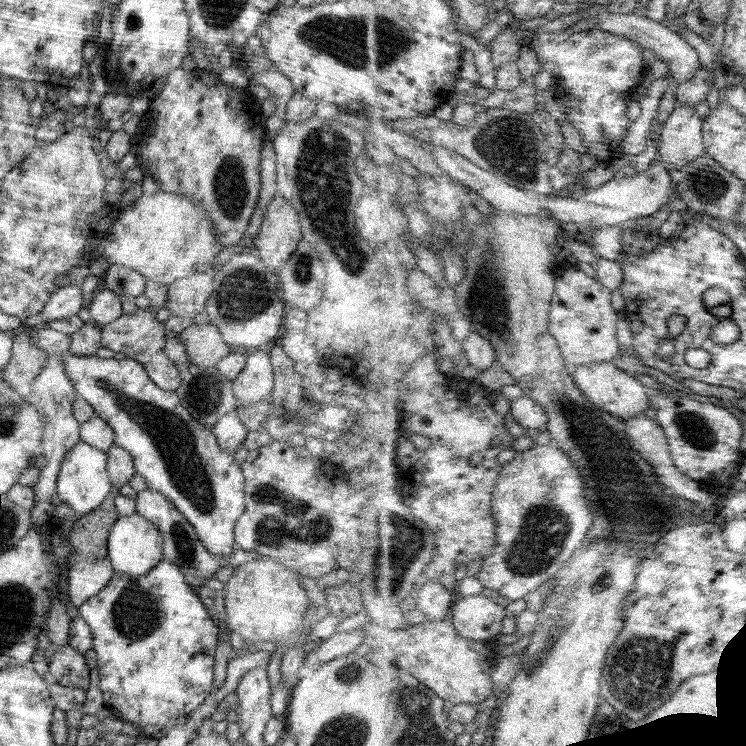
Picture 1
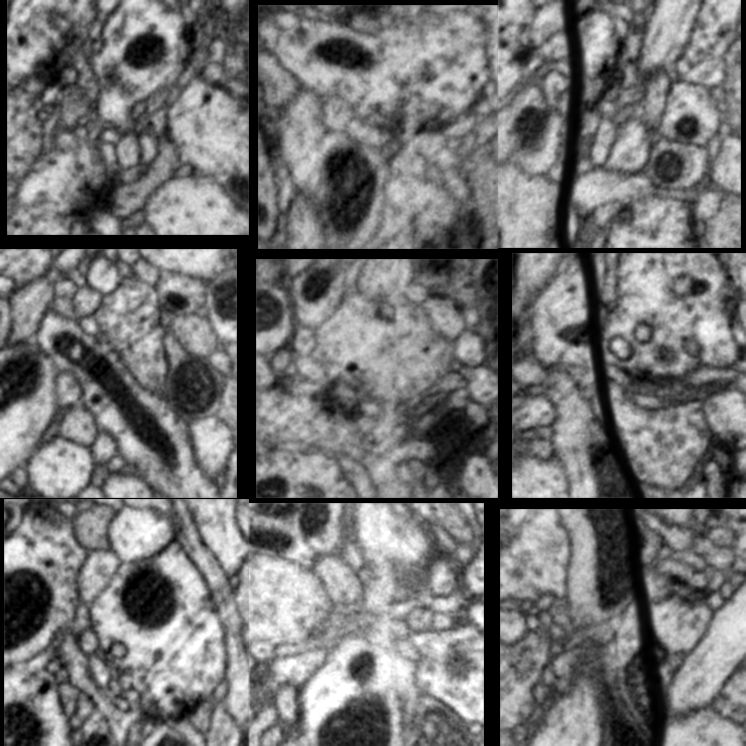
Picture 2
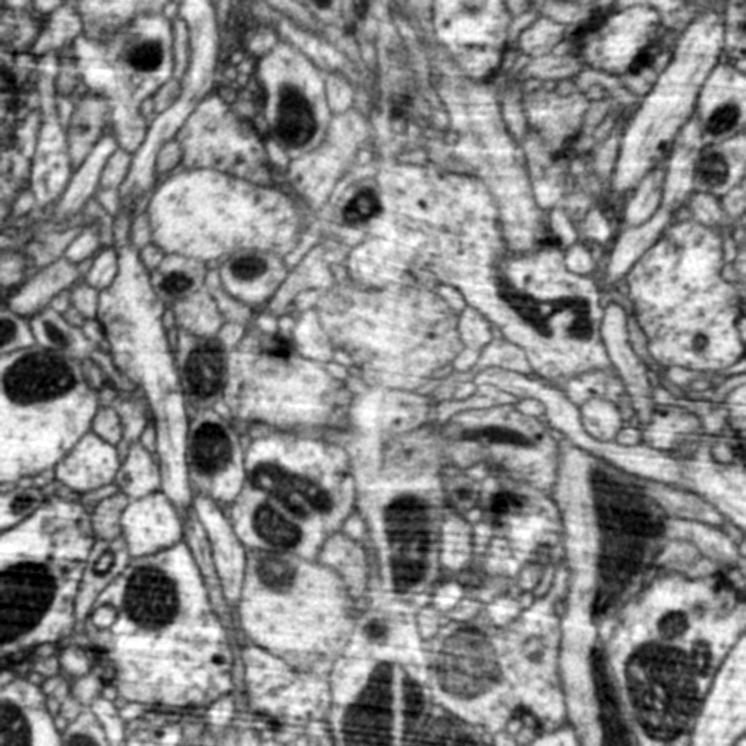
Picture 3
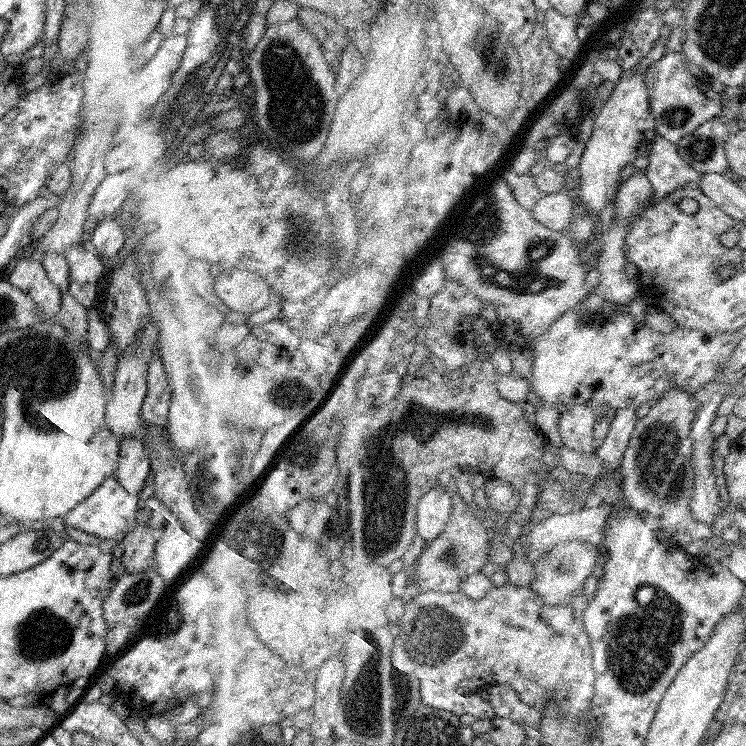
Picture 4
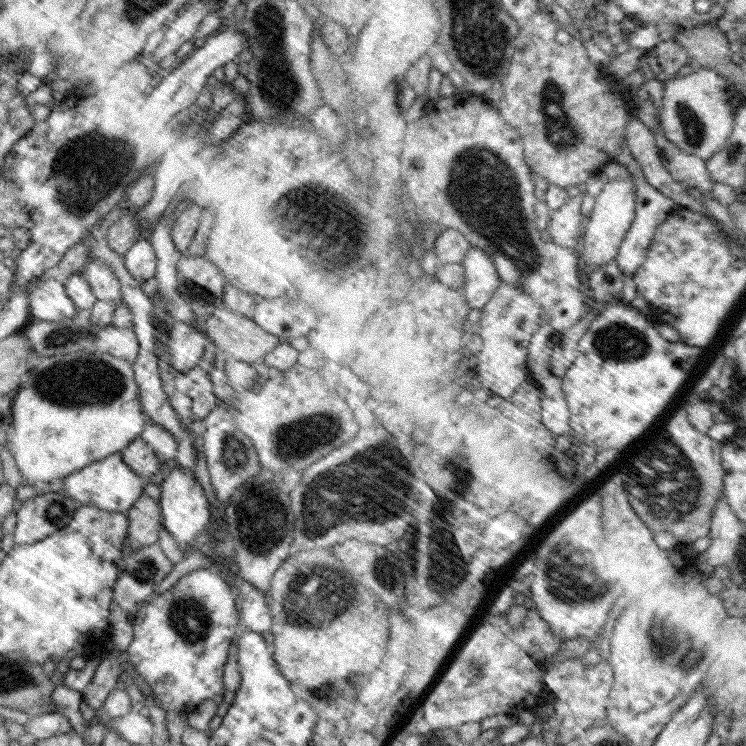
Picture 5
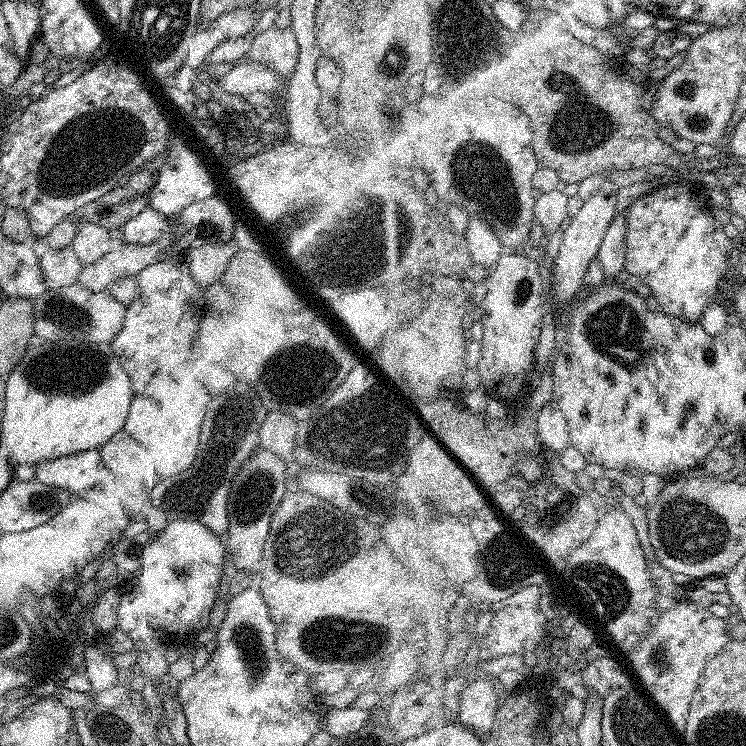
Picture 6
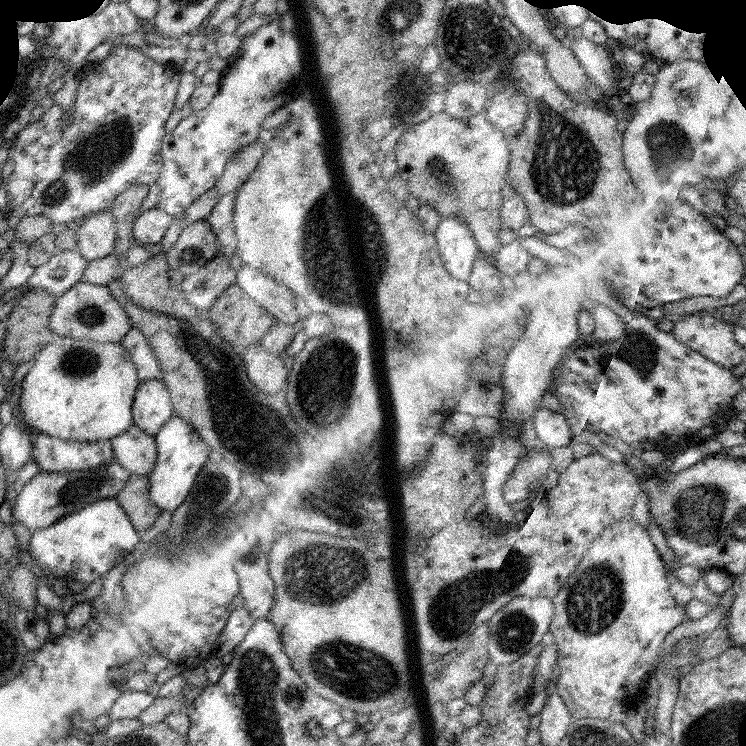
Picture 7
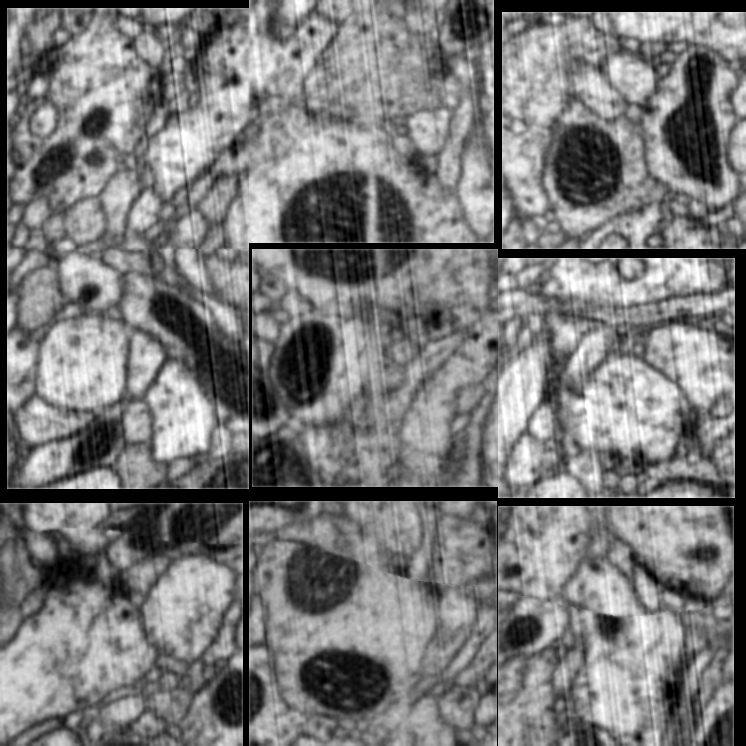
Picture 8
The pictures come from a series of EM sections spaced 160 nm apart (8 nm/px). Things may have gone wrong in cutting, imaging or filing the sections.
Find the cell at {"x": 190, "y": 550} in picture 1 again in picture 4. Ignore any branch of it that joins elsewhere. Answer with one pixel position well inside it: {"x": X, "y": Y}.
{"x": 134, "y": 466}

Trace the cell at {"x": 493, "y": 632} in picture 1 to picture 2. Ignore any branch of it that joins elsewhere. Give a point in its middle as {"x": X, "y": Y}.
{"x": 509, "y": 626}

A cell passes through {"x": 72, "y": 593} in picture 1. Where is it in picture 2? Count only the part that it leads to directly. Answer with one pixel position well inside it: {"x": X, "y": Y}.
{"x": 99, "y": 566}

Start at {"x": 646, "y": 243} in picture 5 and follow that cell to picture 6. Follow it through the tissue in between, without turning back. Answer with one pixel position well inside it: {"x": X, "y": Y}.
{"x": 613, "y": 250}

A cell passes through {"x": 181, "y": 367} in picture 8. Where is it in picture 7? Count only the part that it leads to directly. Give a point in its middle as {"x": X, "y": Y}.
{"x": 179, "y": 452}

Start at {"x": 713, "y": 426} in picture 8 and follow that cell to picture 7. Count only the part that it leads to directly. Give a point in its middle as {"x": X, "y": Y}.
{"x": 702, "y": 332}

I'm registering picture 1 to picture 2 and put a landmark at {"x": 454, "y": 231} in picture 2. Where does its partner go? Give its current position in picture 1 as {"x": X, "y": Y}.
{"x": 438, "y": 212}

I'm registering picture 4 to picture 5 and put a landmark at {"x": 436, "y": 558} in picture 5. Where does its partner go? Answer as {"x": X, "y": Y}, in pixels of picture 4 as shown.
{"x": 369, "y": 502}

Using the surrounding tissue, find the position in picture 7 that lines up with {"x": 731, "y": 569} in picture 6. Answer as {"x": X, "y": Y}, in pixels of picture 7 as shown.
{"x": 737, "y": 554}

